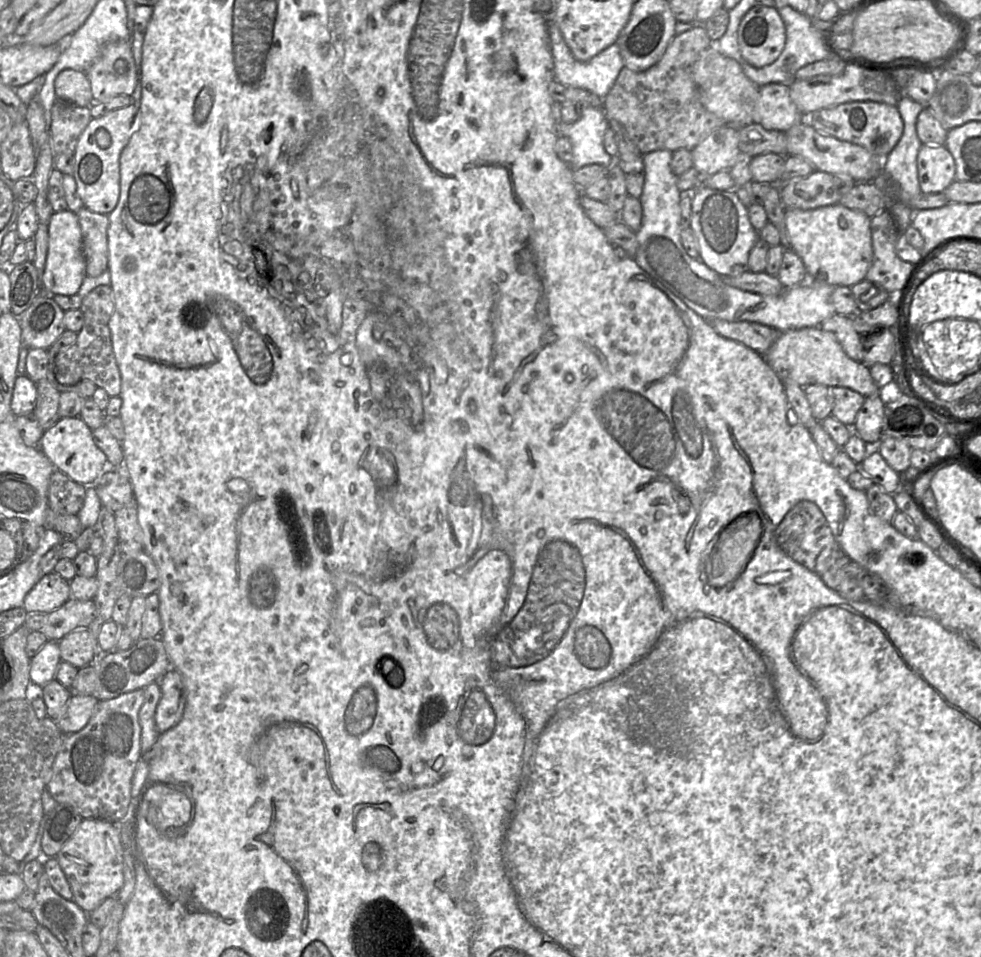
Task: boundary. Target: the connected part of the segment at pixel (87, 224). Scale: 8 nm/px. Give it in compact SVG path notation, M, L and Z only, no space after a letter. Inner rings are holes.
M86 207L75 213L82 232L86 276L97 277L108 270L108 215L95 213Z

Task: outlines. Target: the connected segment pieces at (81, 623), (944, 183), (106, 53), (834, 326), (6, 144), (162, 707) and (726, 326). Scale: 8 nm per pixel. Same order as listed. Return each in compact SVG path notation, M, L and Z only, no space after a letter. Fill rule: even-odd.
M70 598L60 608L46 614L41 632L48 641L59 641L76 628L88 628L94 619L93 600L81 601Z
M922 145L917 170L924 194L941 193L956 179L955 161L945 145Z
M131 42L106 43L86 72L93 102L106 102L118 95L131 96L138 81Z
M834 313L823 321L819 327L830 333L851 359L863 362L864 348L862 336L854 329L852 317Z
M15 122L1 144L1 172L16 181L32 178L35 166L36 149L28 125Z
M169 668L159 681L161 698L155 712L155 724L159 734L176 726L182 719L186 693L181 674Z
M721 319L708 321L716 333L742 343L760 355L764 355L781 331L756 322L728 322Z

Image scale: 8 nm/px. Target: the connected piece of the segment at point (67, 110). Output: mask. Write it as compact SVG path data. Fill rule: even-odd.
M57 99L51 109L51 119L49 143L53 158L65 153L74 155L78 139L92 119L90 108Z

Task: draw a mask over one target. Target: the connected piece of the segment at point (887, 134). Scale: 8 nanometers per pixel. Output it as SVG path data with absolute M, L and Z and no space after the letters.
M874 101L842 103L817 110L805 119L822 134L862 146L881 159L895 147L904 129L897 106Z

